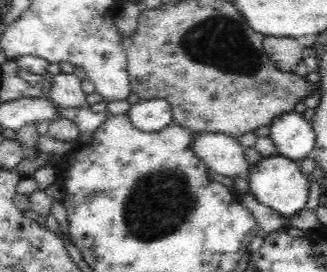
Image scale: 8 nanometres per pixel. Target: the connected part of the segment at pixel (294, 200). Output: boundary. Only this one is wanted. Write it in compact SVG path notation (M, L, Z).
M277 153L269 157L262 157L249 169L247 180L251 188L250 193L261 203L261 206L264 205L277 211L286 219L299 214L299 211L305 208L309 198L310 181L307 175L303 175L297 162Z

